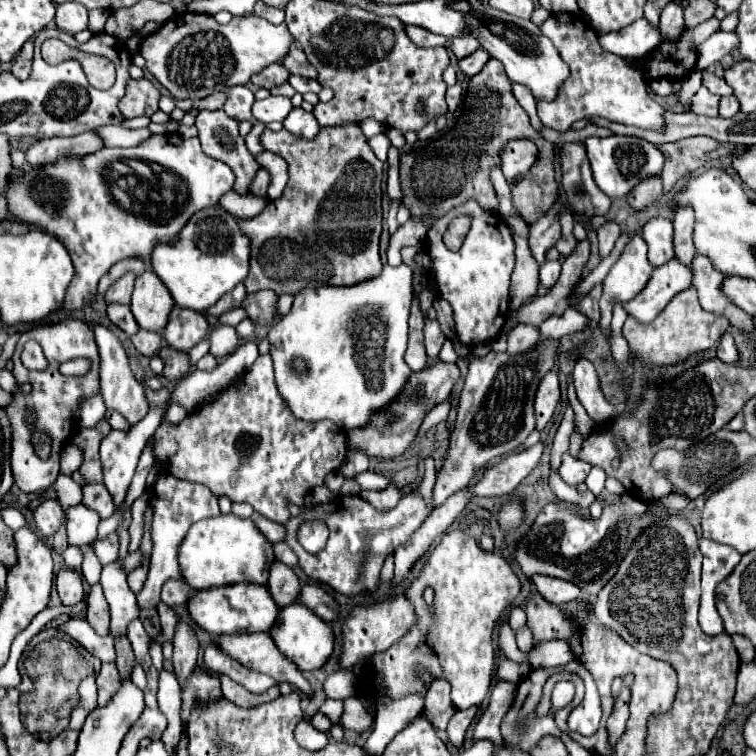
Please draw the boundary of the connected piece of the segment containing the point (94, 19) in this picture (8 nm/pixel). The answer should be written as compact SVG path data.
M89 10L89 30L93 34L103 32L103 26L105 26L107 18L109 18L107 10Z

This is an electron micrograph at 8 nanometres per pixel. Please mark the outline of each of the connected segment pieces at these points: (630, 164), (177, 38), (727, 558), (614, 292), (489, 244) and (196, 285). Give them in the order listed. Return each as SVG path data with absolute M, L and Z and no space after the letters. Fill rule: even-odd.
M607 136L607 138L587 138L585 140L587 158L591 162L595 184L609 196L609 198L623 198L633 190L641 178L649 178L649 174L659 174L663 166L661 150L645 140L631 138L631 136Z
M175 14L169 22L161 24L157 32L143 38L141 42L141 56L147 60L149 72L171 92L173 98L205 98L219 90L229 90L237 84L249 84L251 76L261 72L265 66L273 62L283 62L289 54L291 44L295 44L295 38L289 34L285 24L271 24L265 18L259 18L257 14L249 16L233 16L227 26L219 24L209 14Z
M705 538L699 540L699 550L703 554L701 598L715 598L715 586L733 572L733 568L741 562L741 554L729 546Z
M635 234L627 246L623 248L617 262L611 266L607 278L603 280L603 296L599 300L601 306L601 332L609 332L611 322L611 300L631 300L635 294L643 290L653 266L647 262L647 246L645 240Z
M467 200L433 224L433 228L427 234L427 252L431 258L431 270L429 270L431 282L433 282L439 298L447 300L453 308L457 338L465 346L471 346L471 344L489 342L493 336L497 336L501 332L501 326L505 324L505 318L509 312L509 282L511 282L511 272L513 272L513 264L515 264L515 242L513 242L509 226L495 212L483 210L476 200ZM458 214L471 216L471 230L469 230L463 246L457 252L451 252L443 244L443 234L452 219Z
M211 206L193 214L177 240L157 246L149 264L167 286L177 306L201 312L245 280L249 272L249 238L241 234L237 218L233 224L233 216L229 212L219 206Z

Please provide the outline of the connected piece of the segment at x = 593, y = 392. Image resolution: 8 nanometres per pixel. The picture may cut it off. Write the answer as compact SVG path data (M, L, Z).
M579 358L575 362L573 382L575 382L577 398L581 406L585 408L585 412L589 414L589 418L593 418L595 422L605 422L617 416L619 410L615 406L609 406L609 402L603 398L599 380L597 380L597 372L587 358Z

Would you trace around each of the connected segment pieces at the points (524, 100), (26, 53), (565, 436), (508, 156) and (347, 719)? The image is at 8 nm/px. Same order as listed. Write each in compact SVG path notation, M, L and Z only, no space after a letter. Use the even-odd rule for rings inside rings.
M513 83L512 90L519 104L527 112L530 118L531 126L533 126L533 128L535 128L537 132L541 132L541 130L543 130L545 126L543 126L543 122L539 120L539 117L537 115L537 110L536 110L536 103L531 94L530 89L523 84Z
M27 40L27 42L23 44L21 52L17 54L17 58L15 58L15 62L13 62L13 68L11 68L11 72L13 72L15 78L19 78L19 80L29 78L29 74L31 74L31 66L33 66L33 53L33 40Z
M567 404L567 410L565 410L565 416L557 428L557 434L555 434L555 440L553 440L553 446L551 446L551 468L559 468L561 464L561 456L563 452L567 452L569 448L569 436L573 432L573 408L571 404Z
M513 140L501 150L501 170L507 180L527 172L537 160L537 146L531 140Z
M357 696L347 698L347 708L343 712L341 724L343 724L343 728L355 730L355 732L361 732L361 730L367 730L369 728L371 714L365 710L363 702Z

